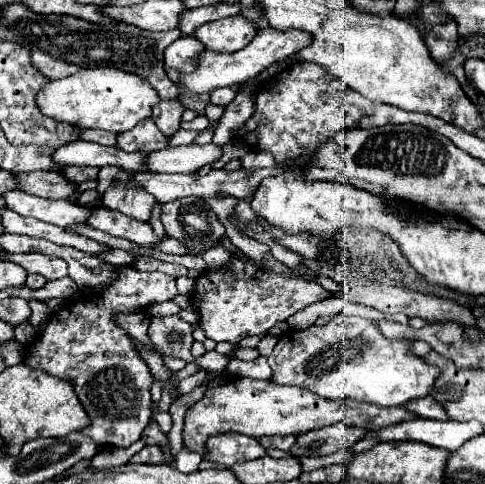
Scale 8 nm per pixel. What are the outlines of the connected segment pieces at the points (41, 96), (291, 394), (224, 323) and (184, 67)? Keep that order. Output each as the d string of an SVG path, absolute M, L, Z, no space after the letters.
M88 68L80 70L74 76L48 82L36 96L38 108L42 114L68 122L78 128L98 128L108 132L126 132L138 122L152 116L154 104L158 104L158 94L142 80L138 74L122 72L118 68Z
M230 378L228 384L222 384L218 388L210 388L206 392L206 396L196 402L192 408L188 408L186 412L186 424L184 424L184 446L188 446L190 450L202 454L206 452L206 440L210 436L216 434L224 434L224 432L238 432L238 434L246 434L246 436L296 436L314 428L322 428L322 426L330 426L336 422L344 422L348 426L358 426L364 430L380 430L384 426L394 426L406 420L414 420L418 416L414 416L412 412L406 412L406 408L378 408L366 402L356 402L356 400L326 400L320 398L318 394L306 390L306 388L298 388L298 386L278 386L274 382L266 382L266 380L252 380L252 378Z
M222 240L222 244L232 252L230 270L228 272L204 272L192 292L192 304L200 312L198 326L204 330L208 338L214 342L230 342L238 344L242 338L252 334L266 334L276 322L282 322L306 308L308 304L326 300L330 294L318 282L306 282L302 278L284 278L278 276L264 266L254 264L252 260L242 262L234 256L234 246L230 240Z
M182 36L174 44L170 44L164 52L164 66L170 80L180 82L180 74L190 74L198 66L200 52L206 50L200 40L194 36Z

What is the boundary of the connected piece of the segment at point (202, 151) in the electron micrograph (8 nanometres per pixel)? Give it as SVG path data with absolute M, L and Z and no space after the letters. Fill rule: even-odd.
M188 144L188 146L168 146L164 150L148 154L148 168L150 172L198 172L204 166L214 164L222 158L222 146L216 144Z

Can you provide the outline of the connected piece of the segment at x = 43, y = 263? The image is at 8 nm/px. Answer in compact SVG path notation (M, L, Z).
M6 254L8 260L20 264L28 272L42 274L46 280L56 280L68 276L68 266L64 260L54 258L54 256L44 256L44 254Z

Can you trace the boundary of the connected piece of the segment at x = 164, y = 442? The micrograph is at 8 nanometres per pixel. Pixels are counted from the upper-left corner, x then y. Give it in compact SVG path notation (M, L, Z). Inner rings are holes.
M150 422L148 424L148 428L144 430L144 436L142 436L144 440L146 440L146 444L156 444L156 446L162 446L162 450L164 450L164 464L172 464L172 454L170 454L170 442L168 442L168 438L166 438L166 434L156 426L156 422Z

